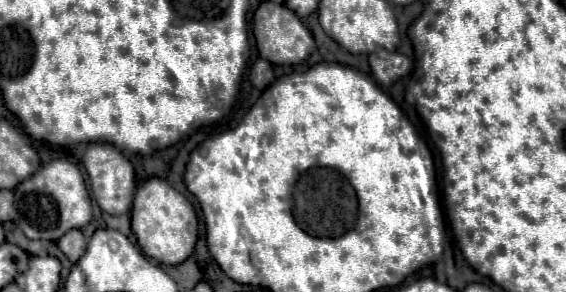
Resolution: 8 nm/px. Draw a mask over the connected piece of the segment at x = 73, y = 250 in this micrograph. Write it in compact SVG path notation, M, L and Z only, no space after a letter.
M72 229L70 233L66 233L60 241L58 241L58 247L62 249L62 253L70 259L70 263L76 263L84 251L86 251L86 239L82 235L82 231L78 229Z

